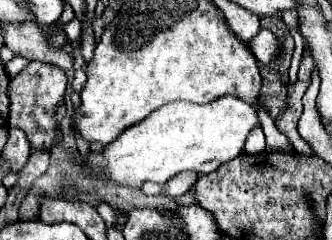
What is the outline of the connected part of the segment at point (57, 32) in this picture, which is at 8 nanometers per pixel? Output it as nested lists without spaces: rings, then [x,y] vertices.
[[[52,23],[52,35],[46,35],[48,47],[52,49],[64,49],[68,45],[68,37],[62,23]]]

